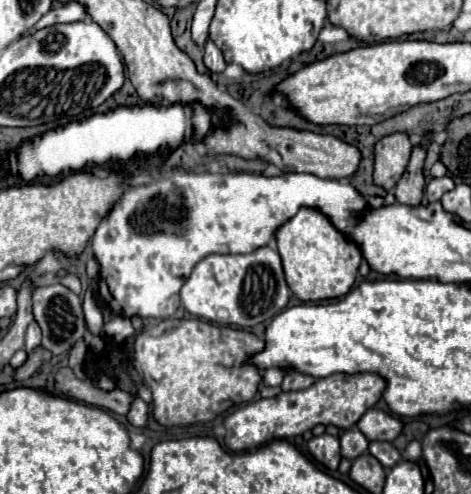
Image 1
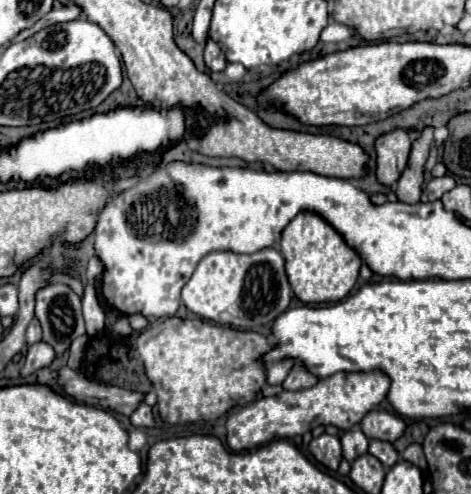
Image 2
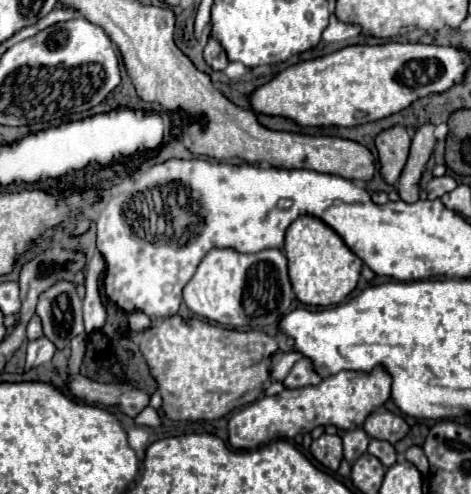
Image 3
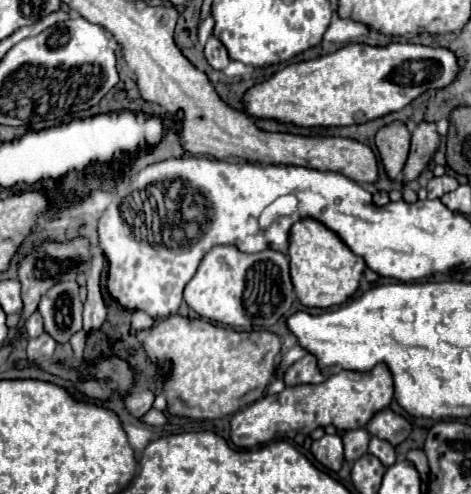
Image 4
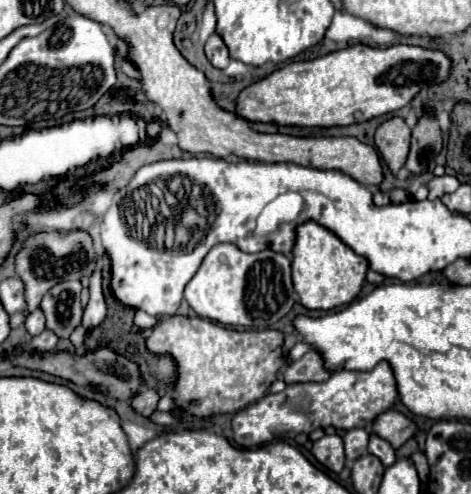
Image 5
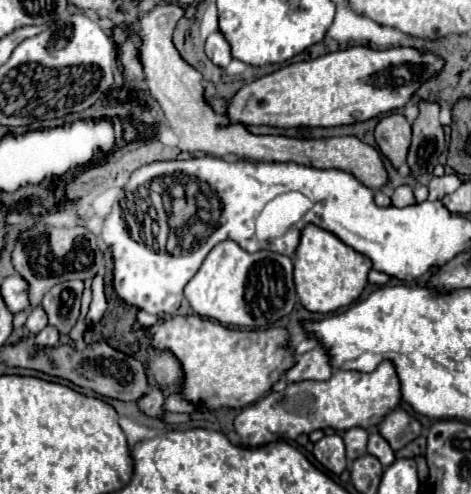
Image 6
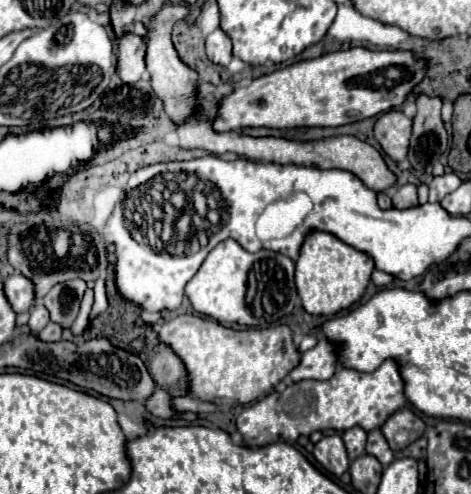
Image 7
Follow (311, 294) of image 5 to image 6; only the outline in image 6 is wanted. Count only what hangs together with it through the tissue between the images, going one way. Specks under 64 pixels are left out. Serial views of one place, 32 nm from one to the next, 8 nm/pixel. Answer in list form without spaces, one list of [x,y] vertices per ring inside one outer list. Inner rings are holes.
[[[316,226],[304,228],[294,258],[294,284],[300,302],[308,312],[328,314],[340,308],[348,308],[348,304],[354,304],[368,284],[370,270],[372,260],[368,260],[368,256],[356,252],[354,248],[346,246],[332,232],[326,232]]]

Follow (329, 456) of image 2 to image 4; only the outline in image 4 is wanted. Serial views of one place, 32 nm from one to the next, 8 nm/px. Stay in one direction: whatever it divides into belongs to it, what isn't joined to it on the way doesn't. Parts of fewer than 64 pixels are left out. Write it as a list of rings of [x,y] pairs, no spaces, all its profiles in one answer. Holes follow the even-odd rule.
[[[326,434],[320,440],[314,440],[310,450],[312,450],[314,458],[332,472],[338,472],[344,464],[344,448],[342,448],[340,436],[328,436]]]

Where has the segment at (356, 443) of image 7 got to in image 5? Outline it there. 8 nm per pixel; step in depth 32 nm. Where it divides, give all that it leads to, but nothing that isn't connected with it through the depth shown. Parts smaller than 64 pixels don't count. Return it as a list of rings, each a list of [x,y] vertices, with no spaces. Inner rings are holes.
[[[352,428],[342,434],[344,438],[344,448],[346,448],[346,460],[354,462],[356,458],[366,454],[368,446],[368,432],[364,428]]]

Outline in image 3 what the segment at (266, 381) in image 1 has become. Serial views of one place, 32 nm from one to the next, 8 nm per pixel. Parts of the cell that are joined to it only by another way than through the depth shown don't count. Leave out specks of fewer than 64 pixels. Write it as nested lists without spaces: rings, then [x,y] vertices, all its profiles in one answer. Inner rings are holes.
[[[295,351],[278,352],[273,358],[273,364],[270,376],[273,381],[283,381],[288,375],[292,366],[300,359],[302,355]]]

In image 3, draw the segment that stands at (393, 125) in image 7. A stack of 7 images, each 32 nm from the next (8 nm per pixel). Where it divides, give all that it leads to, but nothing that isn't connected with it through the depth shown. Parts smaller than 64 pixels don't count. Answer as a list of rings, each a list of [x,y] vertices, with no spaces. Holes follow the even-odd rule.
[[[396,124],[388,130],[382,130],[376,136],[376,150],[382,164],[382,178],[388,184],[396,184],[400,178],[400,172],[406,164],[408,150],[410,150],[410,136],[404,126]]]

